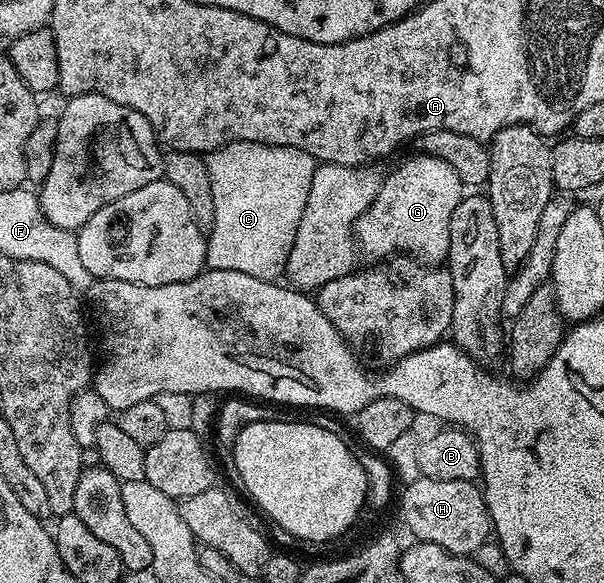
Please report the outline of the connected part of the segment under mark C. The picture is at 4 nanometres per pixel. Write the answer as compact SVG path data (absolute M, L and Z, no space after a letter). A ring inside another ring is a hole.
M231 143L207 152L206 162L214 197L214 221L206 235L207 270L234 269L249 277L279 280L285 274L318 160L293 147Z

